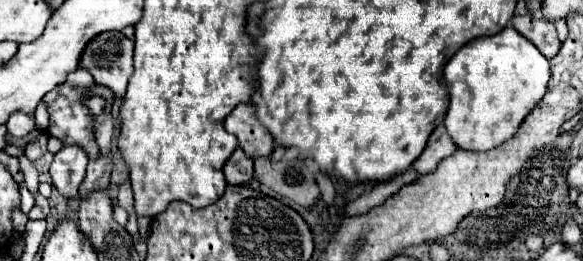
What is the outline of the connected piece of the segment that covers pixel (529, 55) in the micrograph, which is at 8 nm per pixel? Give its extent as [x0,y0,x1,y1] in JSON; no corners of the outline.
[445,26,549,150]

